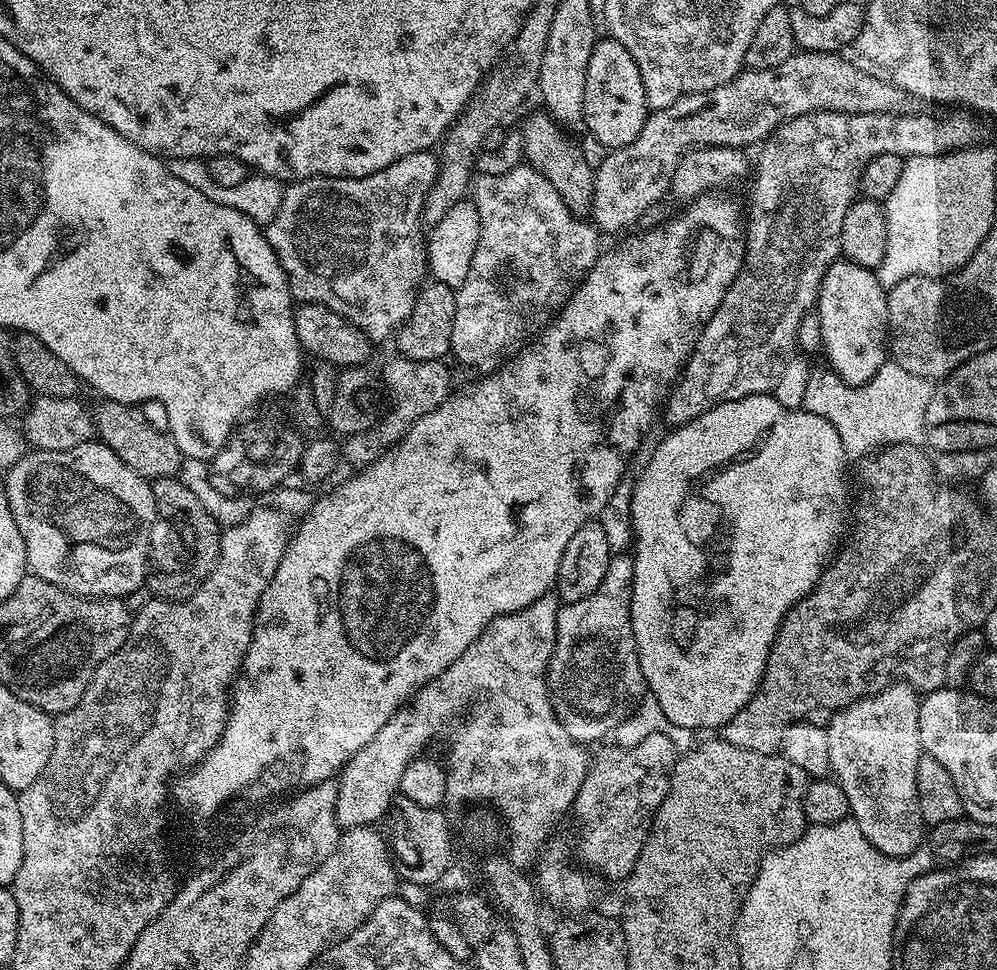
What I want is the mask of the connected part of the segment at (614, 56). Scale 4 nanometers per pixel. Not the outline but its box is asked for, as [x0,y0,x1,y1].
[583,39,649,150]

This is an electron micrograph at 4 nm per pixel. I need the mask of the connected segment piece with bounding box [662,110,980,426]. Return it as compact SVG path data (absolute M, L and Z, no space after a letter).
M944 110L941 116L916 111L876 114L807 112L779 124L759 145L760 153L756 160L754 156L754 175L751 177L752 201L746 204L744 265L735 282L726 290L718 310L704 323L684 371L667 397L662 416L669 420L669 425L685 424L727 400L762 396L775 389L784 361L797 347L799 323L804 315L815 309L822 278L841 255L842 222L846 210L850 210L853 200L857 199L860 175L870 158L883 152L899 152L905 158L941 156L943 152L971 148L979 141L976 139L980 136L980 124L971 111Z

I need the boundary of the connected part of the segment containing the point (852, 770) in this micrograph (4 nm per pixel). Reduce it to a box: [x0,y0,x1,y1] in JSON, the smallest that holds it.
[826,682,926,856]

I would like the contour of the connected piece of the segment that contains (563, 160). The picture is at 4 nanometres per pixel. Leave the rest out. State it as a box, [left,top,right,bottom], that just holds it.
[522,110,596,218]

